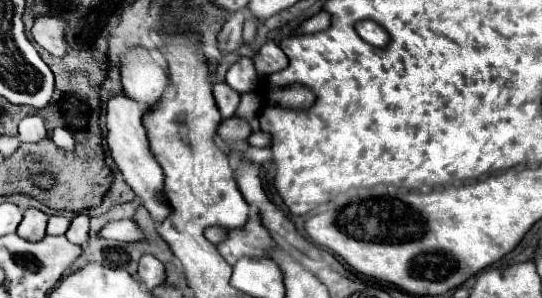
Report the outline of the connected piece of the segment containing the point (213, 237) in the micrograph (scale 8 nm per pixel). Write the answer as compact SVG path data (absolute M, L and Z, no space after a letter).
M208 227L208 229L204 231L204 235L206 235L206 239L208 239L210 243L218 245L218 243L222 243L222 241L228 237L228 231L226 231L224 227Z

